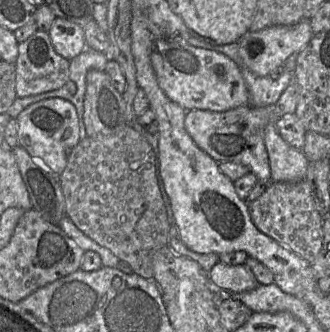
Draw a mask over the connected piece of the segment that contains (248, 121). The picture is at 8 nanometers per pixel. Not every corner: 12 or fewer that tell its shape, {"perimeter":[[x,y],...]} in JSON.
{"perimeter":[[274,107],[186,111],[185,129],[217,163],[271,182],[264,143]]}

